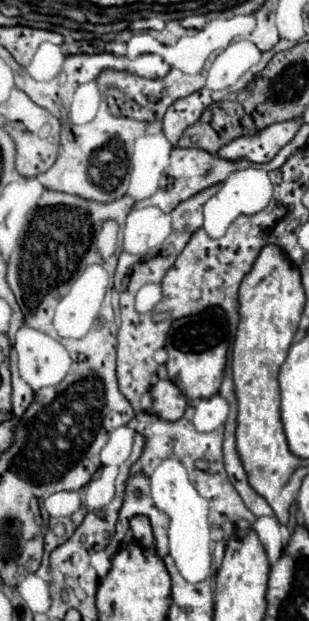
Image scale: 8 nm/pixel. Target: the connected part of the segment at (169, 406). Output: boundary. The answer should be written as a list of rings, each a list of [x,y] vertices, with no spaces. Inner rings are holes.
[[[158,380],[152,386],[152,402],[154,414],[162,420],[180,420],[188,406],[186,396],[170,380]]]

